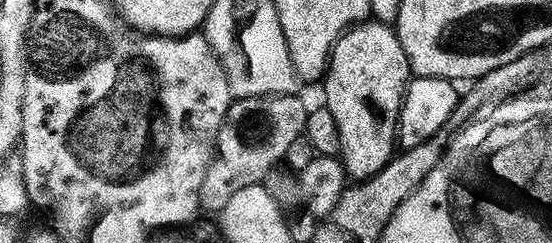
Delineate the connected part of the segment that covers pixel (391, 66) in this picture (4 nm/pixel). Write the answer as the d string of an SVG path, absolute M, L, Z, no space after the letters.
M367 20L339 34L337 42L330 51L330 61L324 75L324 83L326 82L324 108L332 112L332 120L336 120L336 132L340 132L338 154L351 179L370 178L376 172L380 172L380 168L387 166L394 157L398 142L398 113L402 111L402 101L411 77L410 58L404 52L398 39L398 31L393 25Z

